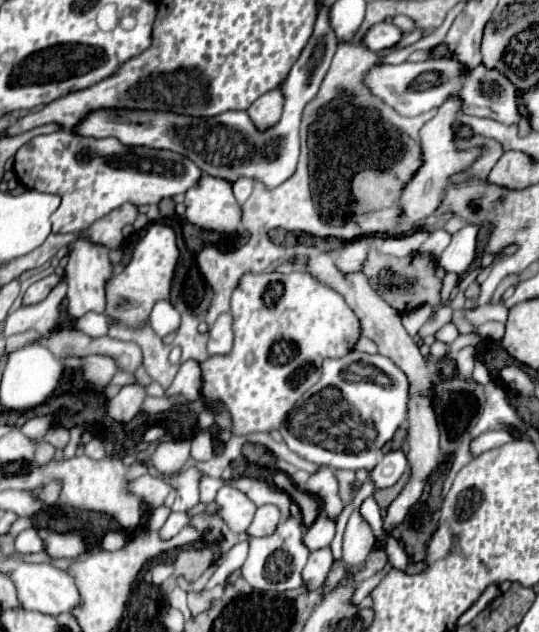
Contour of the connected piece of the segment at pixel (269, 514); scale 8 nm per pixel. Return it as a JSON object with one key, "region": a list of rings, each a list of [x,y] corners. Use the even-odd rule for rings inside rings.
{"region":[[[262,505],[256,511],[256,517],[252,521],[252,525],[248,527],[248,535],[250,537],[268,537],[276,531],[280,523],[280,511],[276,505]]]}

